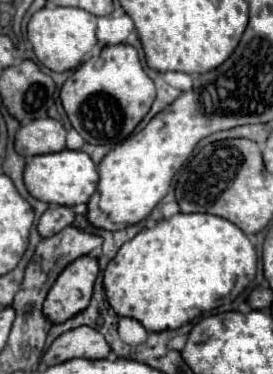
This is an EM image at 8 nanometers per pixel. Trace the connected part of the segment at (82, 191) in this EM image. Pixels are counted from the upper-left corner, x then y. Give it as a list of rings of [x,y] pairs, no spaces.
[[[63,149],[59,153],[35,155],[35,157],[27,159],[27,165],[23,171],[23,181],[25,181],[25,187],[31,193],[31,197],[45,201],[45,203],[73,207],[73,205],[89,201],[89,197],[93,195],[93,191],[97,187],[99,177],[97,177],[97,167],[87,153]]]

